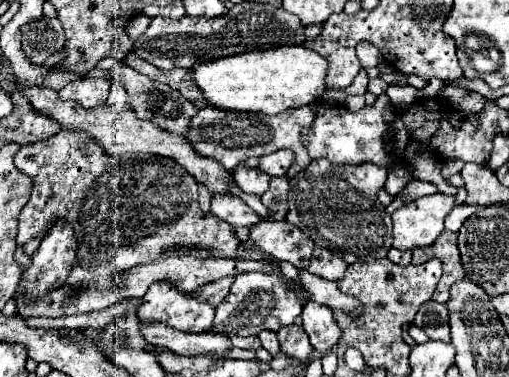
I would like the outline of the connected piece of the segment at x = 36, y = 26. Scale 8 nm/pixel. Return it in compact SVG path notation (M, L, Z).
M41 17L21 27L23 53L33 65L43 65L47 57L51 57L63 47L63 41L63 27L57 17Z

